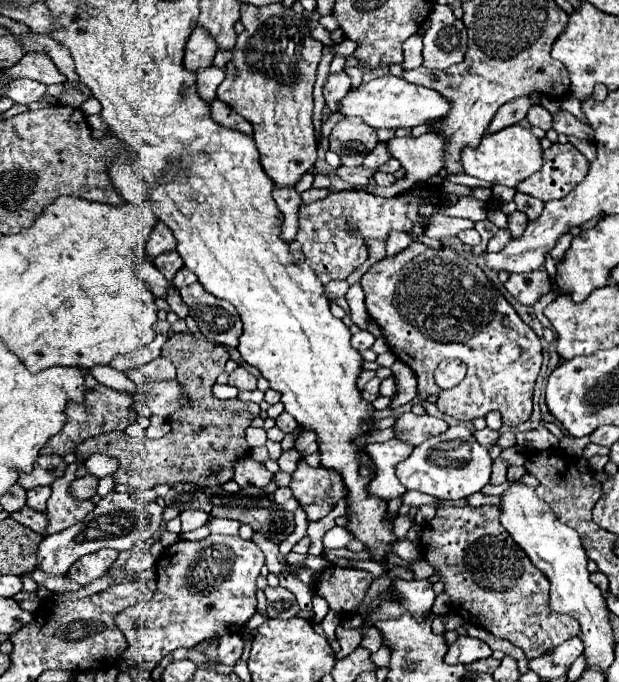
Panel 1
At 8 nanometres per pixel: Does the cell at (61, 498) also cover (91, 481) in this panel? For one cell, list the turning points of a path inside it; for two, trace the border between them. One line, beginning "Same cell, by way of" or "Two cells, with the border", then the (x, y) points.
Two cells, with the border (77, 478), (72, 482), (72, 485), (70, 486), (71, 493), (77, 499), (91, 499)

